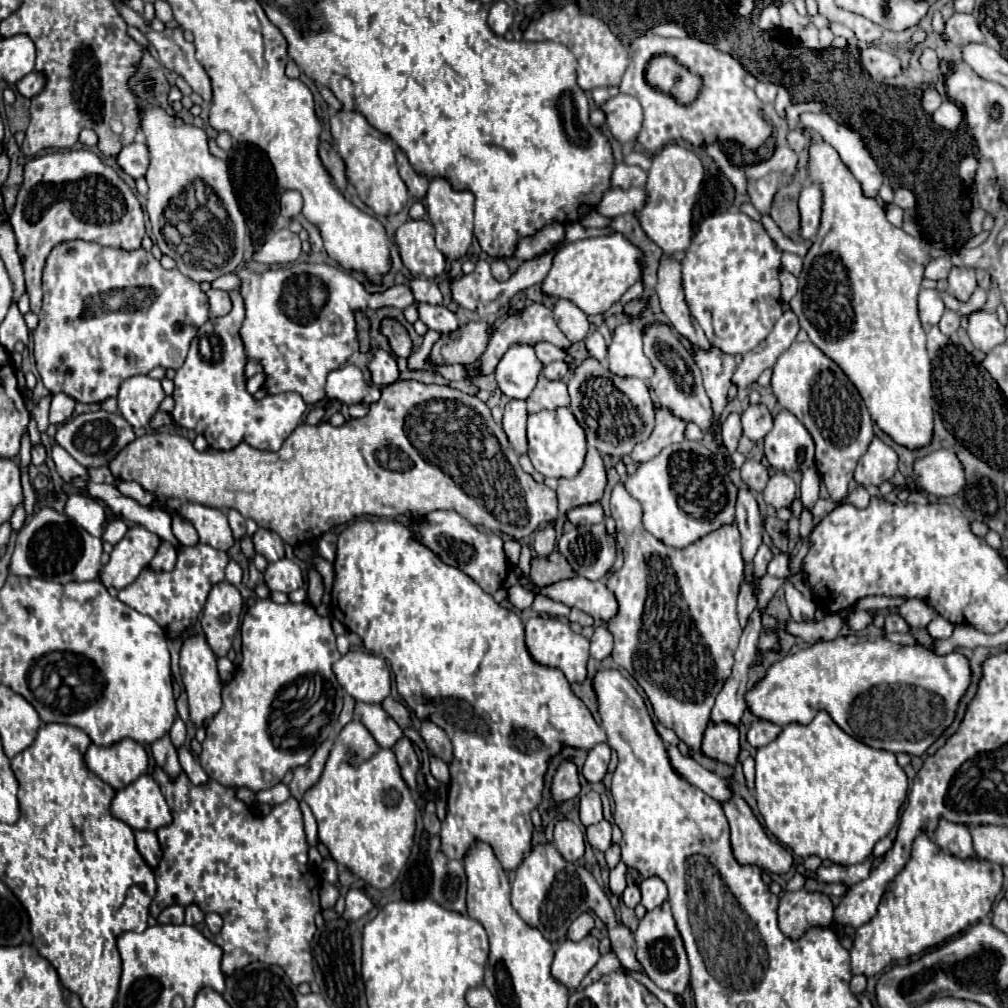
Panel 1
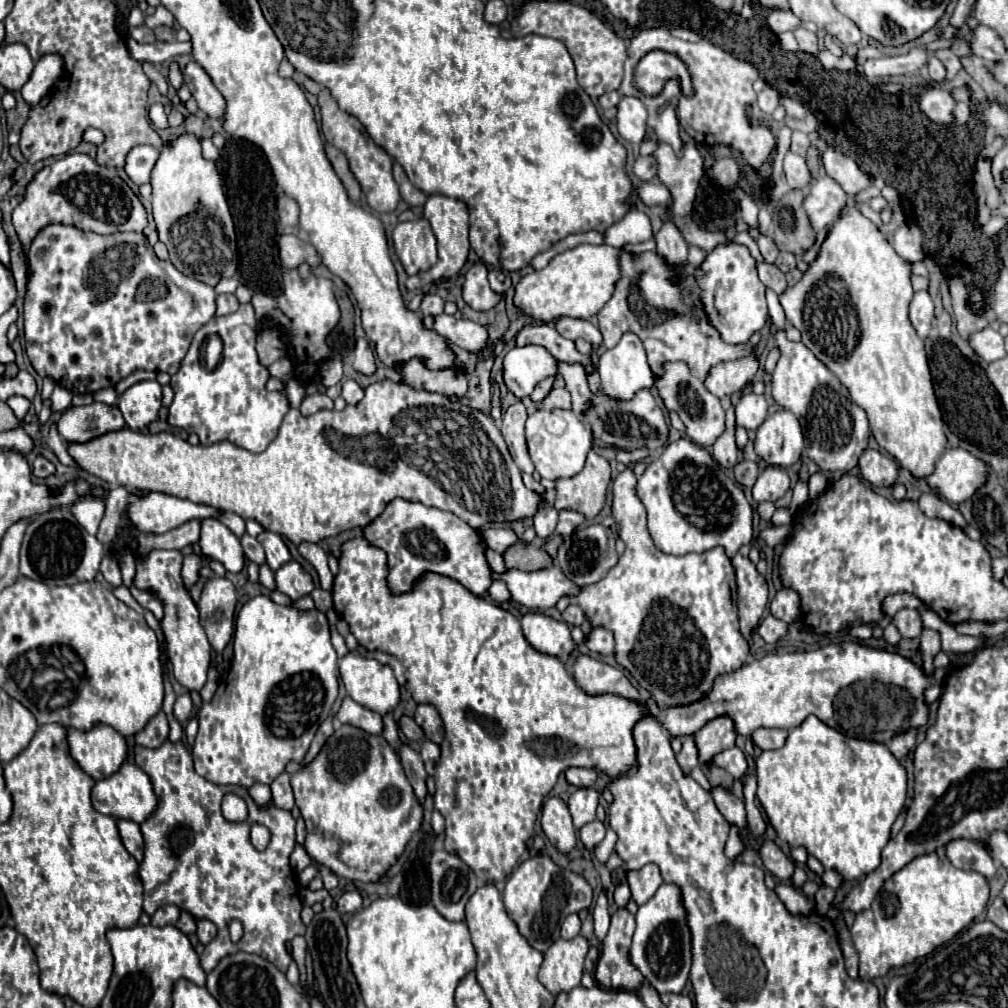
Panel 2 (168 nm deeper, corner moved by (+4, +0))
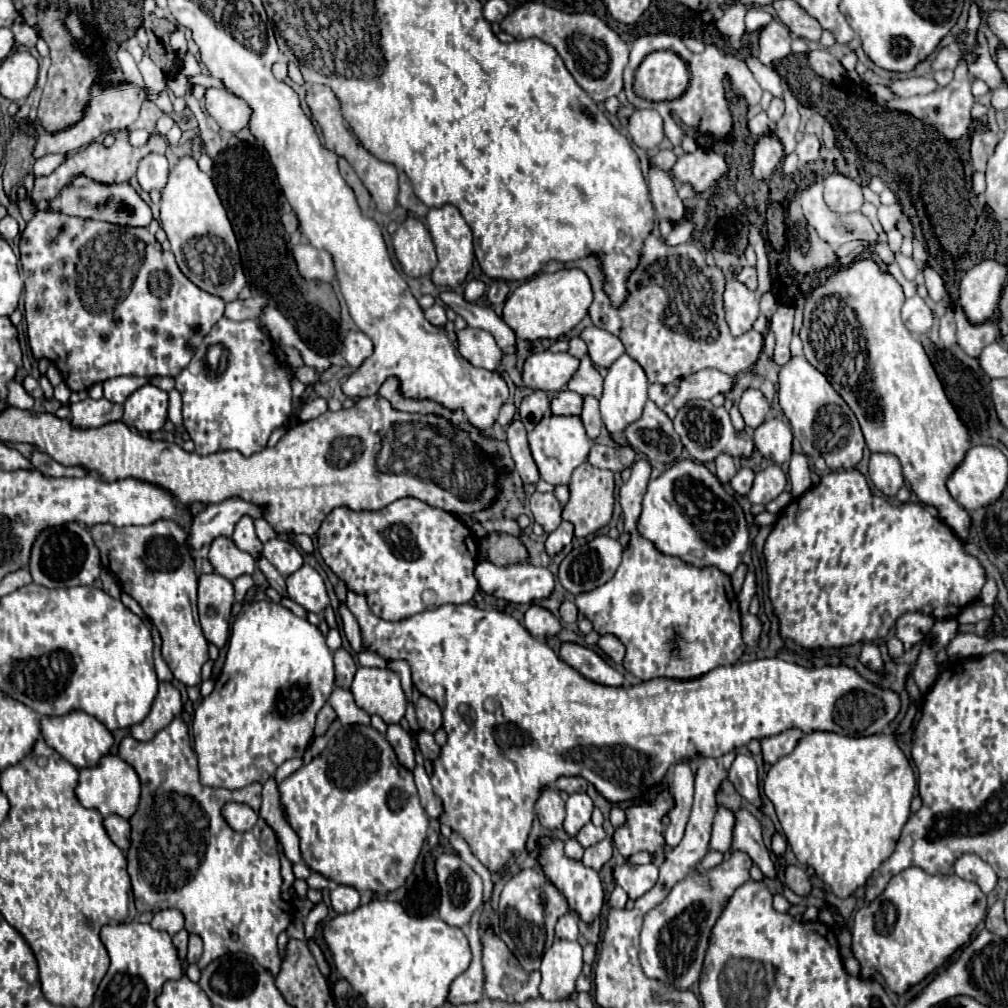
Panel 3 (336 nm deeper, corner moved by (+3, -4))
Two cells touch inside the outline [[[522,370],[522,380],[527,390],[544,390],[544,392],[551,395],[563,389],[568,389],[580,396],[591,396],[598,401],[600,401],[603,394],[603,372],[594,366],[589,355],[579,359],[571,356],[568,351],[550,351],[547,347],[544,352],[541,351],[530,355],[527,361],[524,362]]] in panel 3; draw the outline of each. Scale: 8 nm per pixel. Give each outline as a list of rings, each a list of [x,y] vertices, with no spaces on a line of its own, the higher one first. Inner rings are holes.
[[[550,351],[530,355],[524,362],[522,380],[527,390],[544,390],[549,395],[566,389],[568,382],[576,374],[581,359],[569,352]]]
[[[589,355],[581,359],[580,366],[566,389],[580,396],[591,396],[600,401],[604,388],[603,372],[591,362]]]

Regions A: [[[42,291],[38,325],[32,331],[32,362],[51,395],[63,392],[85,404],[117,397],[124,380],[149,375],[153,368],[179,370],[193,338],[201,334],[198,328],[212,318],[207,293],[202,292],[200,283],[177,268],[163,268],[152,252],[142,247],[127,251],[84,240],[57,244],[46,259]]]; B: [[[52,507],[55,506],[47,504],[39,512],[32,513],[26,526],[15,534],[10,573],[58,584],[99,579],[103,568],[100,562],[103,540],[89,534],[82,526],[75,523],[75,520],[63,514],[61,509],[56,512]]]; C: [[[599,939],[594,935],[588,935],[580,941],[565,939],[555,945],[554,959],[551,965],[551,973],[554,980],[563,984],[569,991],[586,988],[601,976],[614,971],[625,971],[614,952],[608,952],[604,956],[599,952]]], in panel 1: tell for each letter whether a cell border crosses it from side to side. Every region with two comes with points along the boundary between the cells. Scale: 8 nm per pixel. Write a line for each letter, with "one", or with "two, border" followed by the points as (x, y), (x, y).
A: one
B: one
C: two, border (601, 956), (581, 979), (579, 988)

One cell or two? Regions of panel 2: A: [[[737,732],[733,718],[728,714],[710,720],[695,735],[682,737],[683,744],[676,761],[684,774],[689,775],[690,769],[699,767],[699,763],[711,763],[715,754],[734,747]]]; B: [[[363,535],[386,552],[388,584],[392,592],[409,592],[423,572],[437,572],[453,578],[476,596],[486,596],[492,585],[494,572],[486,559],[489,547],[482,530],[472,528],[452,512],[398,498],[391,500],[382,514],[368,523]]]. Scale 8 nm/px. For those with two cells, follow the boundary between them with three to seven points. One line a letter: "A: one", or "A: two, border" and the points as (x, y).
A: two, border (695, 735), (694, 740), (699, 762)
B: one

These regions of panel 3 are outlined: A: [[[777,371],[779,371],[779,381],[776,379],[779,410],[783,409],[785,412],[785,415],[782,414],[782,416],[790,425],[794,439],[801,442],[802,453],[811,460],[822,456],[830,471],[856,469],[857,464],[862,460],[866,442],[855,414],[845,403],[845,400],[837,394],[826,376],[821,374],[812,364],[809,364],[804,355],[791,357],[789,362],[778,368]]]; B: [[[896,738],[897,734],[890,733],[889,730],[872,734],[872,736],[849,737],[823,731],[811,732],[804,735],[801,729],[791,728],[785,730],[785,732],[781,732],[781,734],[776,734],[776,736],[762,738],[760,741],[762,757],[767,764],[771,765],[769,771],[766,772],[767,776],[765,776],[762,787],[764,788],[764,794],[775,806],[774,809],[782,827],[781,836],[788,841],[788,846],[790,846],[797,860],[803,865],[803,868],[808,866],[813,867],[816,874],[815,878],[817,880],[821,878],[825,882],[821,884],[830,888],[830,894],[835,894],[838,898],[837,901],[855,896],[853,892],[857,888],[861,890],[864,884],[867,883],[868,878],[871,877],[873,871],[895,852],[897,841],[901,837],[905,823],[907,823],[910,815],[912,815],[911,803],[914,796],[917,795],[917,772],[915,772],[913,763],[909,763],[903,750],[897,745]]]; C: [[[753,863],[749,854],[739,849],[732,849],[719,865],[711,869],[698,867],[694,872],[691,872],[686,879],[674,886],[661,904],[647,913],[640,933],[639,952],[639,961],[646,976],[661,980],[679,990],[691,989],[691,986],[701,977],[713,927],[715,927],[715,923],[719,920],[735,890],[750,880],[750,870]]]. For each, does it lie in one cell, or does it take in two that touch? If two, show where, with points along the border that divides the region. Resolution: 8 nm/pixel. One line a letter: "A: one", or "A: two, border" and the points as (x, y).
A: one
B: two, border (803, 734), (789, 753), (783, 755), (771, 765)
C: one

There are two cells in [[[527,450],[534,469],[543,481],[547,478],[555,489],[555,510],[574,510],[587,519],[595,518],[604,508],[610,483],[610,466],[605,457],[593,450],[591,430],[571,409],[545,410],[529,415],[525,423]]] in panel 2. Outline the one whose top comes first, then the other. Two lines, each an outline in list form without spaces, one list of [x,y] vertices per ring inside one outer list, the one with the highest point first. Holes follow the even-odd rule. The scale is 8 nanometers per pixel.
[[[544,407],[529,415],[525,423],[527,450],[534,469],[543,481],[568,479],[576,476],[585,466],[589,450],[595,446],[591,430],[571,409],[545,410]]]
[[[591,448],[585,466],[576,476],[555,480],[555,510],[574,510],[587,519],[595,518],[604,508],[611,469],[605,457]]]

